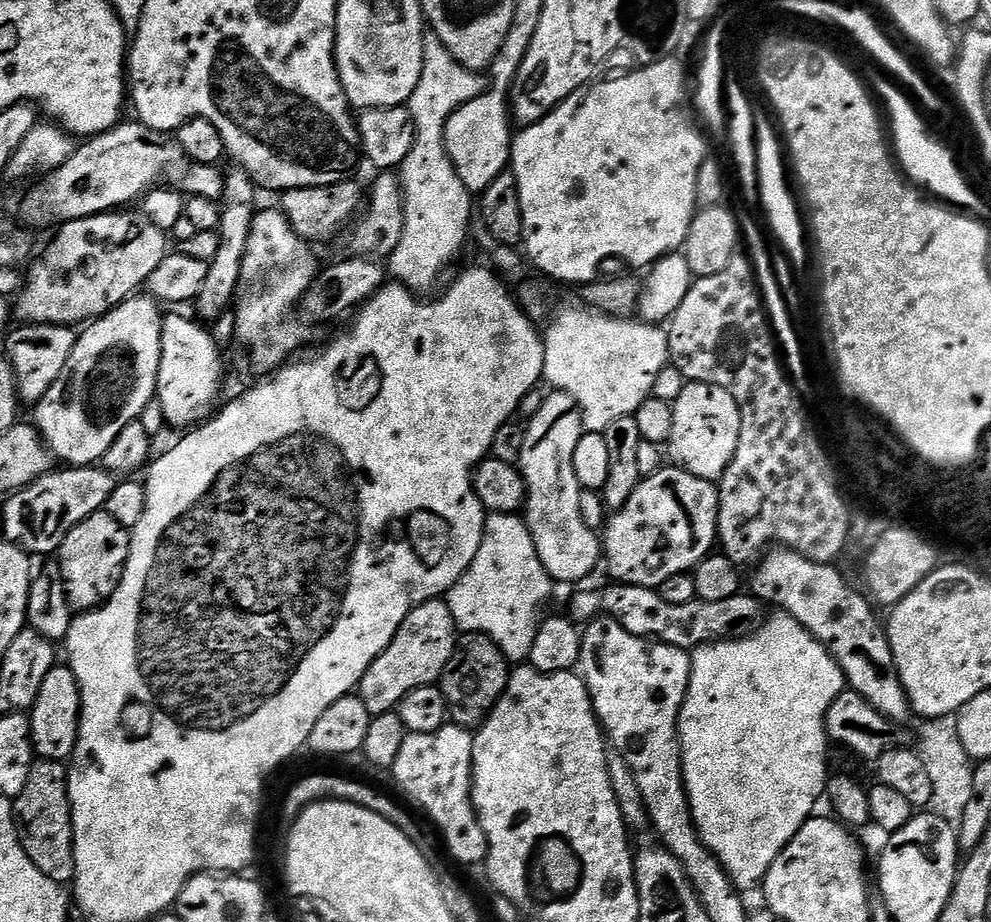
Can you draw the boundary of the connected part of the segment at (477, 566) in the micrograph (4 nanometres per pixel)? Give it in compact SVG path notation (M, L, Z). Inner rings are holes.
M493 512L485 519L482 546L478 546L474 562L462 574L460 581L446 594L446 599L450 614L461 633L477 632L489 636L509 662L524 662L527 661L534 646L536 625L542 616L540 607L547 602L552 587L554 581L538 558L538 550L534 546L534 538L528 525L519 515Z

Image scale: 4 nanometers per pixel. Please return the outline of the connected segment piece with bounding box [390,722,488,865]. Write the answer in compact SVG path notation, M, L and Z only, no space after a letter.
M451 722L444 725L443 728L439 728L436 732L430 734L418 734L417 732L409 732L407 738L402 742L402 750L398 753L398 762L394 762L394 766L390 770L390 776L396 779L396 784L433 820L434 823L440 827L440 832L444 835L444 844L448 847L448 852L457 860L460 864L480 864L483 865L488 858L488 839L486 834L482 830L480 825L480 819L476 816L476 811L472 805L472 742L474 736L467 728L459 728L457 724Z

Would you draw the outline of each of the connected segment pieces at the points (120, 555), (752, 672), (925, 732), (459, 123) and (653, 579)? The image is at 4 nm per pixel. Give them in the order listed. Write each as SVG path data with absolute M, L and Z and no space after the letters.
M104 510L86 518L86 522L74 526L74 530L66 534L66 542L62 542L58 553L58 563L68 604L77 613L93 611L112 597L124 573L131 541L129 529L114 522L114 518L110 518Z
M779 610L773 611L759 628L755 628L747 636L719 640L716 644L702 644L699 648L691 649L690 655L692 669L686 698L680 711L678 739L680 761L684 771L684 789L688 791L692 823L696 826L696 833L700 835L701 842L716 857L726 875L732 879L732 885L737 890L754 888L763 885L764 876L770 870L774 858L782 854L782 850L791 842L794 834L798 834L800 827L817 811L816 803L819 800L821 803L825 799L830 779L827 764L830 741L824 723L830 706L846 691L846 681L838 662L828 653L826 645L810 635L791 614Z
M942 715L936 719L927 720L922 724L920 744L916 746L922 762L929 772L930 782L933 783L933 793L928 810L931 815L942 818L952 827L957 827L967 801L971 797L974 762L958 737L957 715Z
M461 110L456 112L448 120L444 131L444 145L452 159L454 170L458 178L467 186L468 191L473 194L483 194L486 186L498 178L508 167L512 158L512 142L514 139L514 121L507 111L504 112L468 112L472 110Z
M665 466L654 475L643 477L634 494L630 494L624 506L609 515L602 529L602 556L612 575L609 577L618 584L659 589L666 578L674 578L674 574L683 572L691 573L717 543L716 523L719 513L720 494L713 481L698 478L679 466Z

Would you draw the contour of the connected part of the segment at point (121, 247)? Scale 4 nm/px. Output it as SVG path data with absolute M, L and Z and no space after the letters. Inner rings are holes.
M132 210L99 212L97 216L61 223L56 240L49 242L48 249L36 261L35 259L31 261L32 269L26 272L23 287L14 300L15 319L17 316L20 322L27 322L29 325L80 326L85 322L100 319L110 309L117 308L123 300L139 293L147 285L150 274L154 274L154 270L162 266L164 257L169 255L170 240L166 232L144 216L140 210L128 211Z

